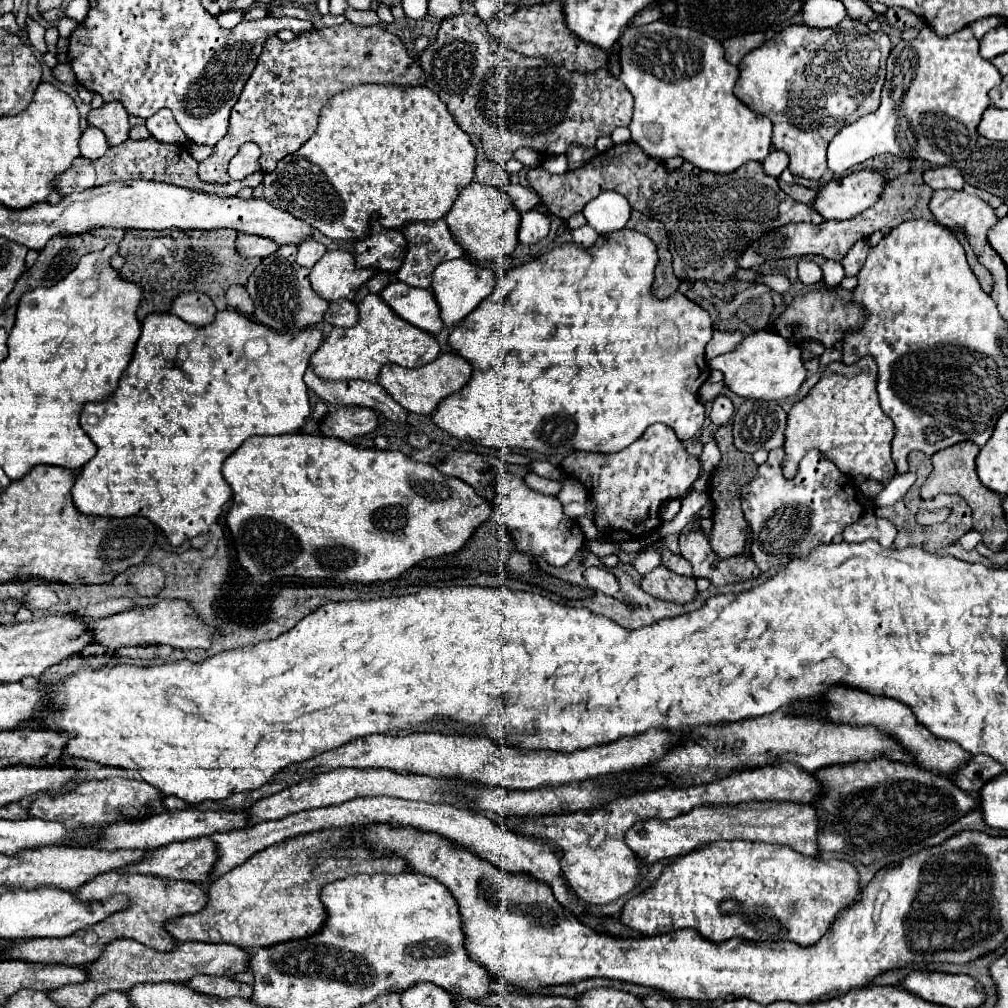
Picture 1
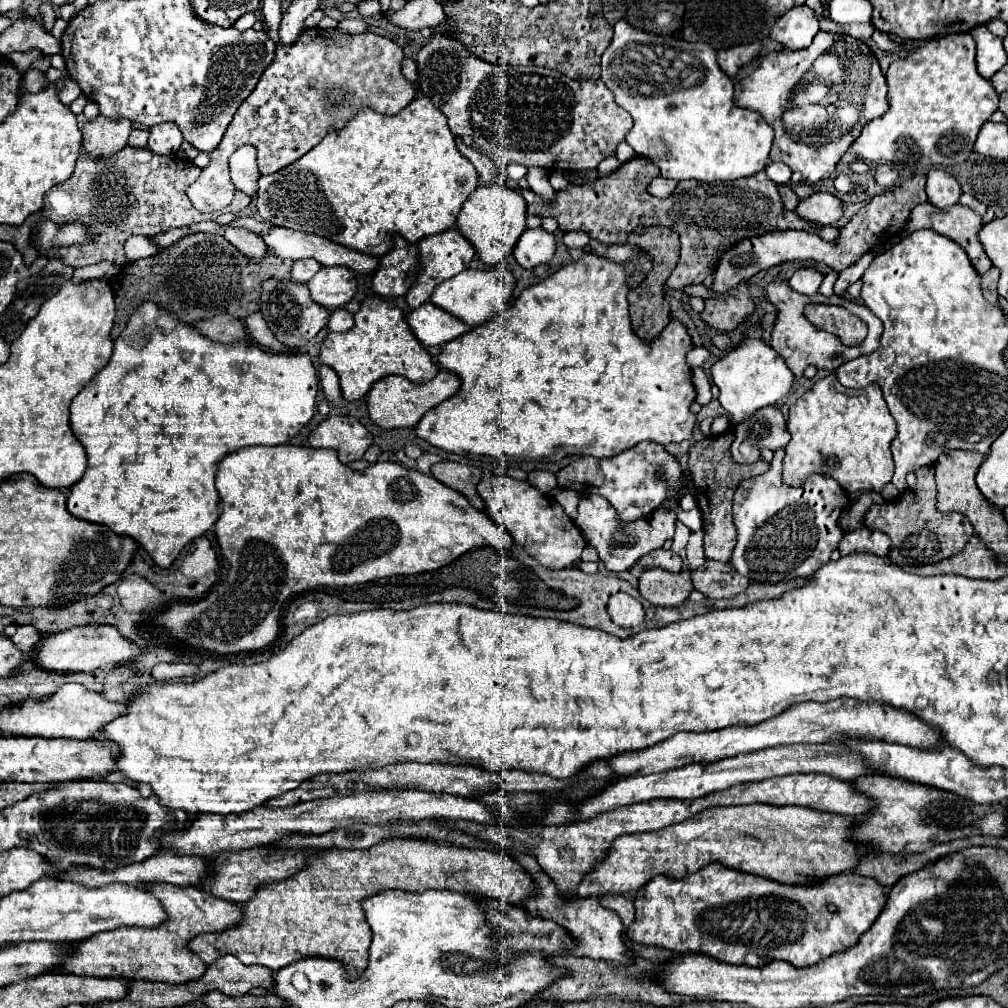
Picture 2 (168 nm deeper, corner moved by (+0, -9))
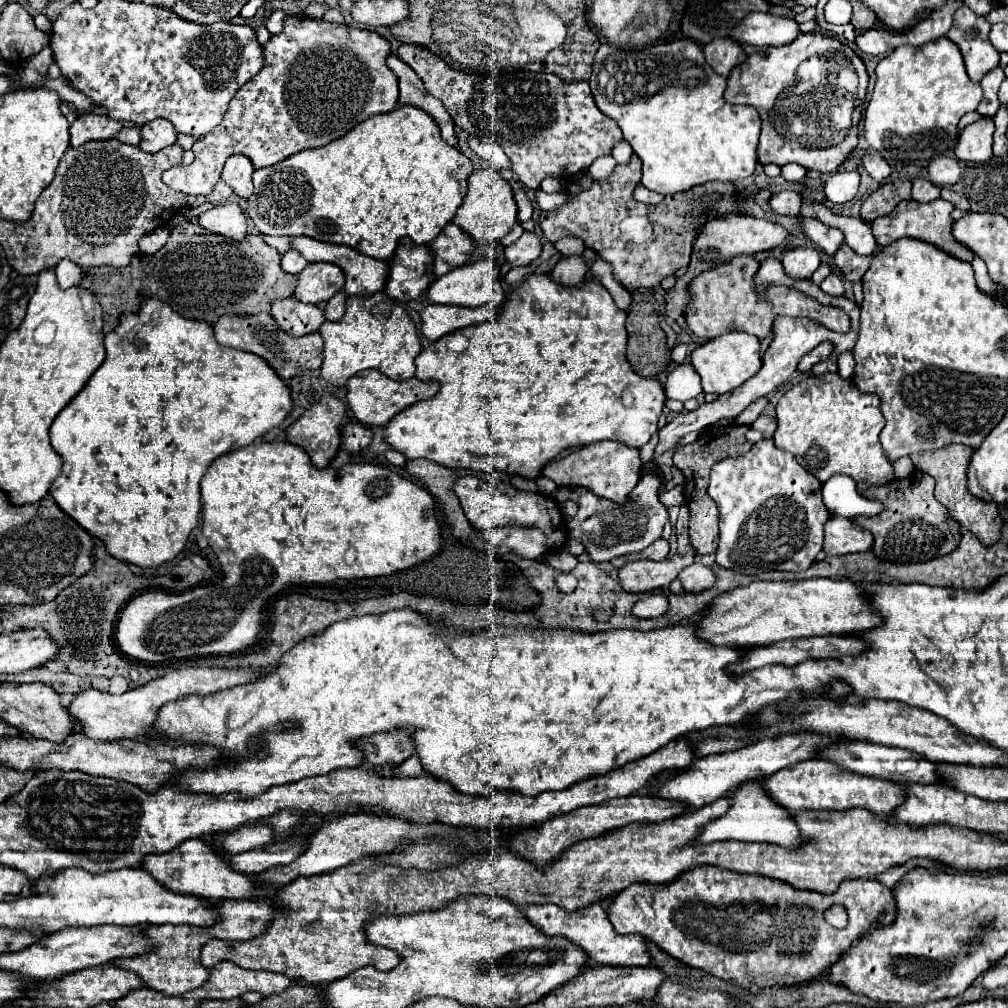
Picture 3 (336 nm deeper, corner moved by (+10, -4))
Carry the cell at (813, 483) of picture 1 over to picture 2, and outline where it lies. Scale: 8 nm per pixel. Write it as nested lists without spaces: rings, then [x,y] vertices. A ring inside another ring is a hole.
[[[777,449],[771,469],[763,475],[741,479],[733,495],[737,545],[731,565],[743,577],[757,583],[779,583],[813,575],[829,561],[843,537],[837,521],[849,503],[847,493],[835,479],[823,475],[809,475],[799,487],[785,485],[781,479],[783,455],[785,451]]]

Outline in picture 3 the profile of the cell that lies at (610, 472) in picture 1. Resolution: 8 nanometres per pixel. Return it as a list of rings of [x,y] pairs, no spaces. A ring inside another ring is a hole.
[[[605,440],[599,444],[589,444],[585,448],[579,448],[579,450],[571,452],[569,456],[547,464],[541,474],[551,478],[557,486],[583,486],[583,488],[589,488],[591,492],[595,492],[597,496],[625,504],[625,502],[629,502],[631,492],[639,482],[641,466],[643,464],[641,464],[637,448],[621,444],[621,442]]]

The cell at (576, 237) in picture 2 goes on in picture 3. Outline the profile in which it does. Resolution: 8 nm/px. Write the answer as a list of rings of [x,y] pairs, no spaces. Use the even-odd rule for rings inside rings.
[[[563,236],[555,242],[555,248],[563,254],[563,256],[573,256],[573,254],[583,254],[585,244],[581,238],[577,236]]]

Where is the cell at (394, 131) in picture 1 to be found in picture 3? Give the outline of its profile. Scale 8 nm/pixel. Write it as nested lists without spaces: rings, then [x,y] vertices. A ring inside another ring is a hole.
[[[399,106],[387,114],[377,114],[377,116],[369,116],[367,120],[359,122],[355,128],[351,128],[345,136],[321,146],[321,148],[309,148],[309,150],[301,150],[281,162],[277,162],[277,166],[271,168],[261,168],[253,172],[253,194],[247,198],[247,214],[253,218],[255,226],[259,228],[261,234],[271,234],[271,236],[311,236],[315,240],[321,242],[331,242],[331,244],[345,244],[351,246],[367,256],[373,256],[377,260],[390,260],[397,248],[397,240],[403,236],[409,236],[415,244],[425,244],[431,242],[445,224],[449,224],[457,212],[457,208],[463,202],[463,196],[467,194],[467,178],[473,172],[473,162],[461,154],[459,150],[451,148],[441,136],[439,136],[439,126],[435,124],[435,120],[425,112],[419,110],[417,106]]]

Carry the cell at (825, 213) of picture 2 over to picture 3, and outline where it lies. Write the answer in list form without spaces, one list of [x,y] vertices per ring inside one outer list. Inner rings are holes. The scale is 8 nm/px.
[[[785,190],[785,192],[773,194],[773,198],[771,198],[769,204],[771,204],[773,212],[777,212],[777,214],[783,214],[783,216],[799,216],[801,214],[801,208],[803,208],[803,196],[799,192]]]

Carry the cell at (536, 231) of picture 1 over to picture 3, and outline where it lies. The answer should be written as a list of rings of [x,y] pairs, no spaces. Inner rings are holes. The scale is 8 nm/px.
[[[523,232],[523,236],[505,248],[505,258],[511,266],[527,266],[541,254],[541,238],[535,232]]]

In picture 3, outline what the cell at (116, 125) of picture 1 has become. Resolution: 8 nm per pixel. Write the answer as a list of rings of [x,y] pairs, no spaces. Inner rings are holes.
[[[97,114],[77,116],[77,120],[71,124],[71,146],[79,148],[89,140],[109,140],[121,128],[123,124],[109,116],[97,116]]]

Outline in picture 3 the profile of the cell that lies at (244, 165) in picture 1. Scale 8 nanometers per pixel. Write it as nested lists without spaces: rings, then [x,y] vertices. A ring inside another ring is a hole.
[[[233,154],[225,162],[221,178],[225,184],[229,184],[233,188],[233,192],[237,196],[249,198],[249,194],[253,192],[251,174],[253,174],[253,164],[249,162],[249,158],[245,158],[241,154]]]

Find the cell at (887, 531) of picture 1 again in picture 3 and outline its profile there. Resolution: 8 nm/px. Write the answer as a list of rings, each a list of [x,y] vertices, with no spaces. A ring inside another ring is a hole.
[[[833,516],[825,524],[825,544],[823,550],[827,556],[839,556],[839,554],[853,554],[853,552],[865,552],[873,546],[873,534],[859,524],[855,524],[851,518]]]

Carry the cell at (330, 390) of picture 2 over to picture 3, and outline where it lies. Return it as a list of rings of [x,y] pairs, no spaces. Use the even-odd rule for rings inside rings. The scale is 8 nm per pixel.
[[[261,312],[257,316],[247,316],[247,318],[225,314],[223,318],[219,318],[213,324],[213,330],[215,330],[215,340],[221,346],[229,346],[235,350],[243,350],[243,352],[261,356],[263,360],[269,362],[269,366],[275,368],[275,372],[283,380],[293,378],[299,370],[317,370],[323,364],[323,338],[319,332],[311,332],[311,334],[293,338],[293,336],[285,334],[283,330],[279,330],[279,326],[273,322],[273,318],[267,312]]]

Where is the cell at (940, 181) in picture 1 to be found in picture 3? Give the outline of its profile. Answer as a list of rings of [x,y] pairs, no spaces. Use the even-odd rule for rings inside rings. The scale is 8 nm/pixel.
[[[915,178],[913,180],[913,200],[917,202],[933,202],[941,194],[941,188],[927,178]]]

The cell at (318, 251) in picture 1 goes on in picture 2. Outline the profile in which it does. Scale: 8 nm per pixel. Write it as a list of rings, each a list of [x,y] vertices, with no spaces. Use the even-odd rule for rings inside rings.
[[[299,259],[299,261],[293,261],[293,281],[297,283],[307,283],[317,271],[321,269],[319,263],[315,263],[315,259]]]

